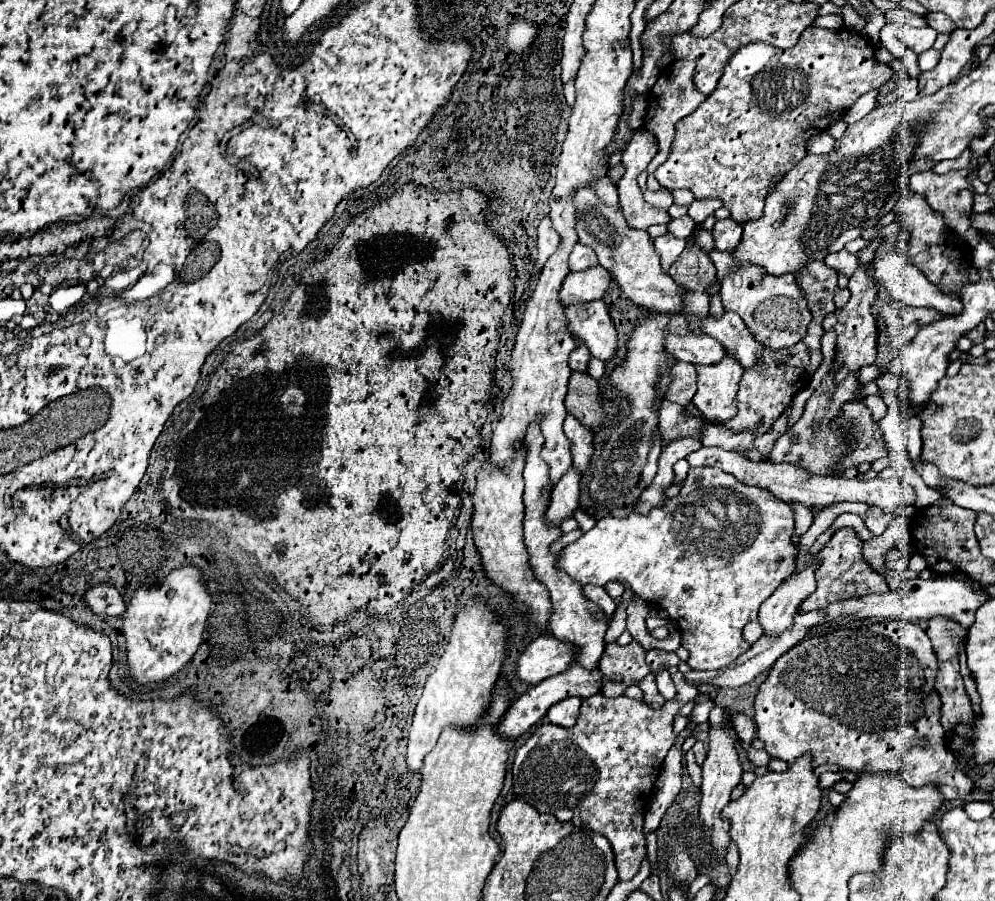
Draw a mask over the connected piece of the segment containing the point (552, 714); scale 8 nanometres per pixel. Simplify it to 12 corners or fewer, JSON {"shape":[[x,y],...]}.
{"shape":[[565,698],[549,708],[557,726],[573,726],[581,698]]}

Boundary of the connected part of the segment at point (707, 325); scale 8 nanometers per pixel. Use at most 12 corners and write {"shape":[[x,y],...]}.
{"shape":[[723,310],[719,318],[699,320],[713,336],[751,368],[763,344],[751,336],[741,316]]}

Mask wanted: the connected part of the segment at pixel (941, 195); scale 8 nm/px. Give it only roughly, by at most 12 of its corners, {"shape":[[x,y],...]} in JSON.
{"shape":[[963,170],[919,172],[911,192],[943,214],[953,232],[975,250],[979,232],[971,226],[975,188]]}

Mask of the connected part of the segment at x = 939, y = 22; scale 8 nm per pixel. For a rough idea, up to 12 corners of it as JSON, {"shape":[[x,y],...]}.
{"shape":[[929,14],[929,26],[935,32],[951,34],[953,20],[947,14]]}

